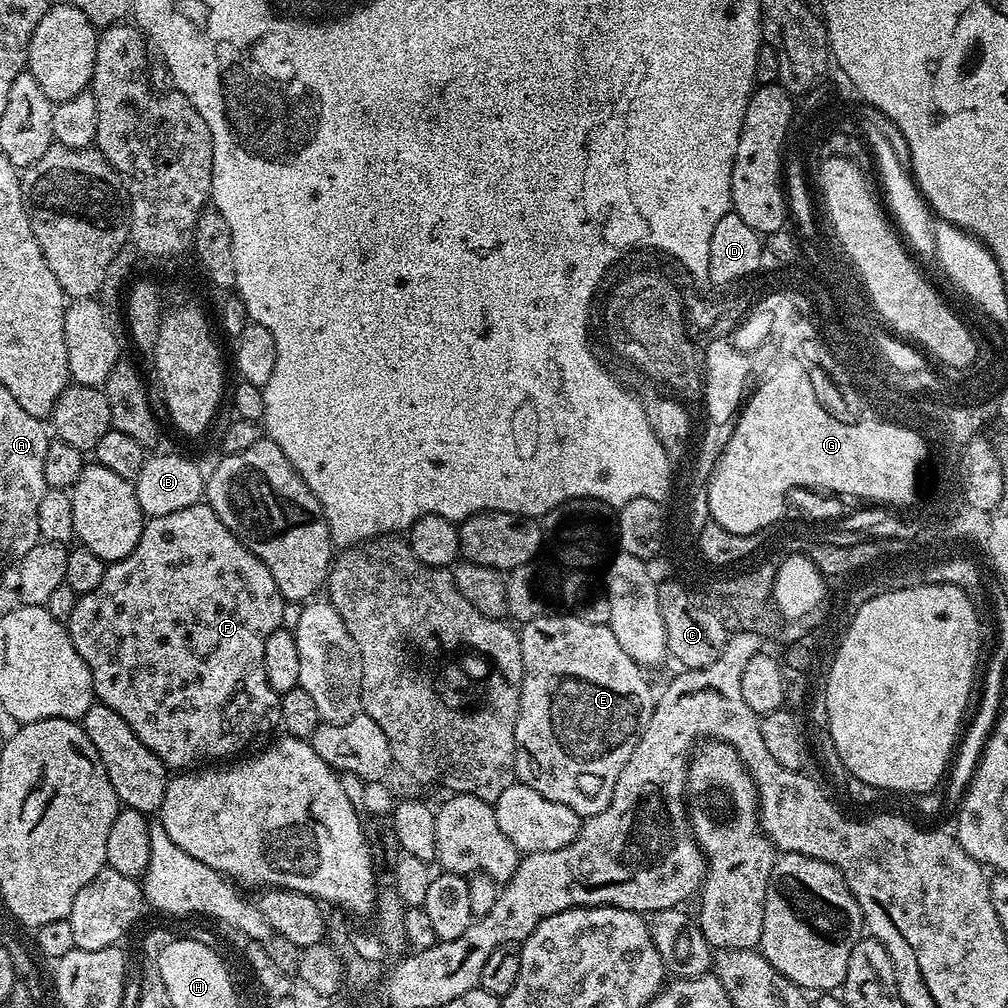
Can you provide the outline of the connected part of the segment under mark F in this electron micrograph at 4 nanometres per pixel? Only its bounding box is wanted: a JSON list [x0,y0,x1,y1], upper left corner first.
[66,502,284,770]

